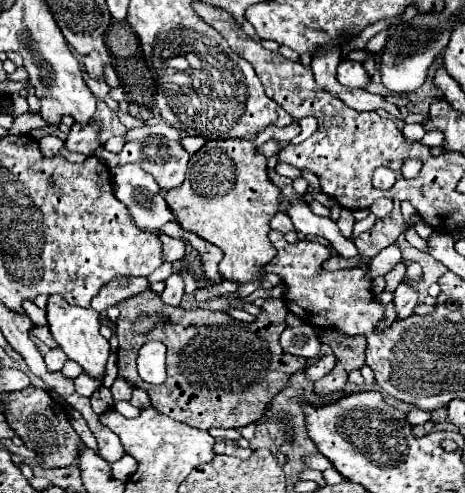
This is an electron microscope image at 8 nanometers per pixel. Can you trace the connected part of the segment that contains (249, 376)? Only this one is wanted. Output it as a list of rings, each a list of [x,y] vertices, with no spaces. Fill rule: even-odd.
[[[144,290],[142,294],[118,304],[118,378],[126,380],[134,388],[146,390],[152,406],[160,414],[194,428],[242,428],[246,424],[258,422],[276,392],[286,386],[288,376],[306,366],[306,358],[284,354],[280,348],[279,337],[287,328],[285,321],[288,310],[284,309],[287,309],[286,304],[280,298],[266,298],[262,312],[254,322],[238,322],[224,312],[168,306],[158,294]],[[138,312],[160,312],[172,318],[172,324],[138,336],[130,330]],[[154,338],[160,338],[160,342],[164,342],[168,348],[168,378],[160,386],[146,384],[136,372],[136,356],[140,346]]]

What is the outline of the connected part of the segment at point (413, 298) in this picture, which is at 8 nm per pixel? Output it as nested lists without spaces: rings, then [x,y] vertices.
[[[400,282],[400,286],[394,290],[394,304],[398,310],[398,318],[408,318],[410,314],[414,314],[416,302],[418,302],[418,288]]]

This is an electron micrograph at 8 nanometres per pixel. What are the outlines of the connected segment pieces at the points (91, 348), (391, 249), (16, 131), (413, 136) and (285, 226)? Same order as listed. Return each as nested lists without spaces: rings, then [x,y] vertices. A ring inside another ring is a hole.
[[[58,294],[48,296],[46,314],[48,314],[48,328],[54,336],[54,340],[60,344],[60,348],[66,352],[66,356],[70,360],[74,360],[76,364],[80,364],[84,368],[84,372],[88,372],[90,376],[102,378],[104,366],[106,366],[106,360],[108,360],[108,354],[110,354],[110,344],[100,334],[100,324],[98,324],[100,314],[92,308],[86,310],[86,308],[80,308],[80,306],[70,306]]]
[[[396,244],[384,248],[382,252],[378,252],[378,256],[372,258],[372,264],[370,264],[370,276],[376,278],[376,276],[384,276],[388,274],[398,262],[402,262],[402,254],[400,254],[400,248]]]
[[[26,112],[14,119],[12,127],[8,130],[9,134],[20,136],[26,134],[30,129],[50,125],[39,114]]]
[[[406,124],[406,126],[402,128],[402,136],[404,136],[406,140],[410,140],[410,142],[420,142],[424,134],[426,134],[426,130],[422,128],[422,124]]]
[[[278,212],[276,218],[270,220],[270,228],[272,228],[272,230],[278,230],[278,232],[282,232],[282,234],[286,234],[286,232],[292,232],[292,230],[294,230],[294,224],[290,222],[290,218],[288,218],[284,212]]]

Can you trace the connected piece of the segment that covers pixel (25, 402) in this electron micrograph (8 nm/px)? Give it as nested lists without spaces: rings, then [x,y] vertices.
[[[28,386],[18,392],[8,392],[4,394],[2,404],[8,426],[22,438],[26,448],[38,454],[38,458],[46,468],[62,468],[76,462],[82,440],[70,426],[66,410],[60,404],[56,404],[54,398],[44,388]]]

